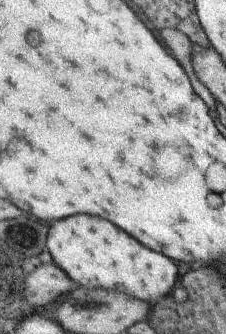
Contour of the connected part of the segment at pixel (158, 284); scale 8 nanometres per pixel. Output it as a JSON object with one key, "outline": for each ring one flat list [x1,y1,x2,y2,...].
{"outline":[[77,215,51,225,47,243,52,261,79,285,89,289,124,292,152,304,174,291,179,277,175,261,163,253,147,249,111,221,93,215]]}

